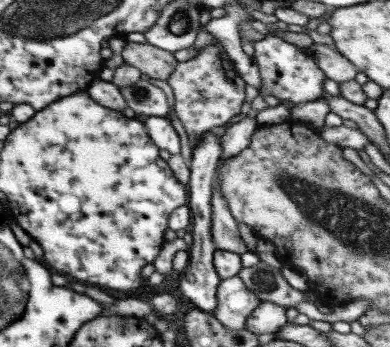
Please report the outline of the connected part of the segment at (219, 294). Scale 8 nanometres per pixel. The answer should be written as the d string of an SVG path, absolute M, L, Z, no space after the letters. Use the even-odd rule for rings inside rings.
M237 275L218 282L215 298L216 307L212 311L213 316L232 331L244 328L249 313L261 302L255 293L244 287Z

